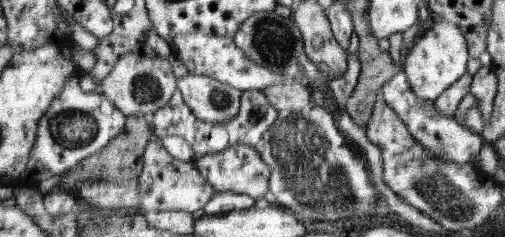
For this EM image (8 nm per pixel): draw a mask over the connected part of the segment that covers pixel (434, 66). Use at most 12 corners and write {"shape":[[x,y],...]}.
{"shape":[[435,20],[410,45],[402,71],[435,100],[467,72],[460,26]]}

